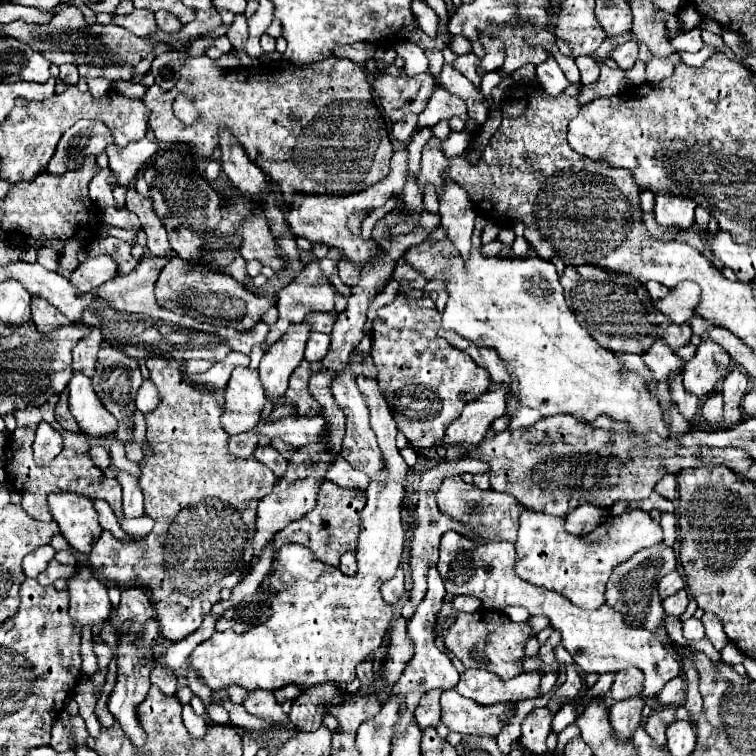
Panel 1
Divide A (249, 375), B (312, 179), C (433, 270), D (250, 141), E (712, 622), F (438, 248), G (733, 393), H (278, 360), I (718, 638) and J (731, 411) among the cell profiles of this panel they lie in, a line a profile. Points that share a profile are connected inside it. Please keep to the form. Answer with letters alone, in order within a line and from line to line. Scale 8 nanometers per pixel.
A
B D
C F
E I
G J
H

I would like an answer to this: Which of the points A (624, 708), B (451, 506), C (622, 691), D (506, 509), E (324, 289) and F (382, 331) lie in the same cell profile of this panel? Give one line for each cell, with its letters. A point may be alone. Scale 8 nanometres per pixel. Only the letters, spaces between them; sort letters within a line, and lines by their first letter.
A
B D
C
E
F

